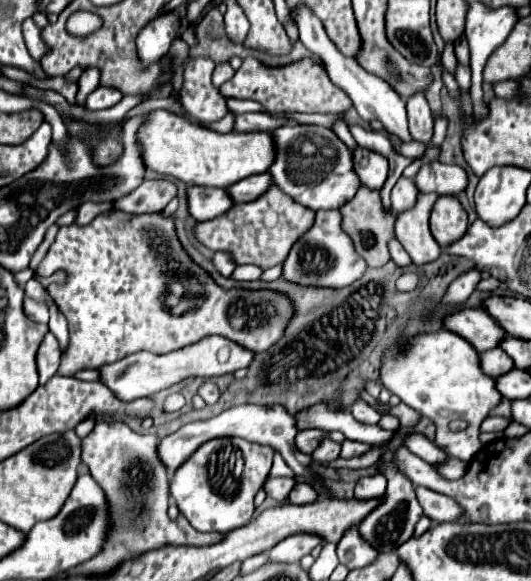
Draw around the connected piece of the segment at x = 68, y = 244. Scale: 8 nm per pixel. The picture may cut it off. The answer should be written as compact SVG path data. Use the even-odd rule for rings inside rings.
M111 209L107 213L97 215L89 225L73 223L69 227L61 227L49 253L35 269L35 275L51 277L55 271L65 271L67 279L61 287L53 287L51 283L49 295L57 303L59 311L65 315L71 339L67 353L61 357L61 375L73 375L81 369L99 369L101 365L119 361L121 357L127 357L129 353L137 351L165 355L185 345L199 343L203 337L209 335L221 335L241 345L243 349L261 353L261 349L269 349L269 345L273 345L273 341L281 337L281 329L285 329L285 321L289 321L293 311L289 299L281 293L245 289L225 291L219 285L215 285L213 279L201 267L191 263L175 235L173 219L161 217L161 213L129 215L125 211ZM177 275L185 275L189 279L189 289L193 289L193 293L187 299L193 299L193 307L185 313L173 315L173 311L165 303L165 297L169 295L171 279Z

